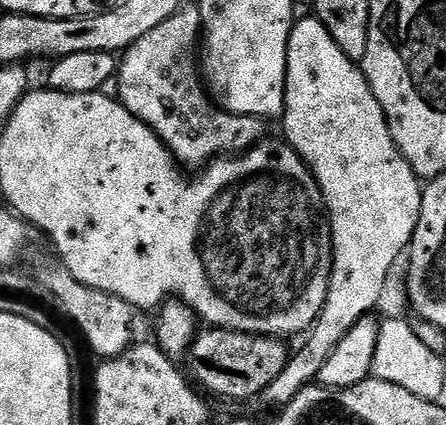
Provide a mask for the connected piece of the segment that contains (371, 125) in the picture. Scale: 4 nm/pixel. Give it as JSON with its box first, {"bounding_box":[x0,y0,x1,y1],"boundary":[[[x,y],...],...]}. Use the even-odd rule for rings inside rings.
{"bounding_box":[262,17,423,409],"boundary":[[[314,17],[300,18],[291,29],[287,46],[287,96],[281,122],[287,134],[284,135],[286,143],[303,158],[323,194],[323,205],[331,222],[331,280],[323,311],[302,340],[303,348],[288,358],[283,372],[276,377],[273,385],[263,391],[262,402],[267,402],[274,409],[283,408],[302,387],[318,380],[321,365],[325,365],[341,337],[345,337],[345,333],[349,333],[349,329],[353,329],[363,315],[370,315],[376,310],[374,307],[387,287],[387,278],[399,254],[408,250],[423,200],[421,181],[397,149],[389,133],[385,113],[377,97],[373,97],[362,70],[356,60],[341,53],[337,41],[329,37],[329,29],[325,29],[325,25]]]}

